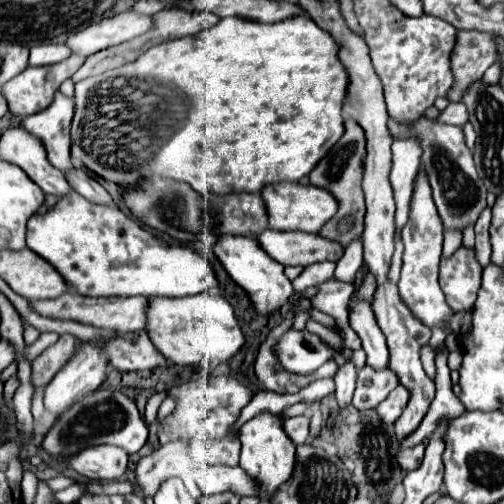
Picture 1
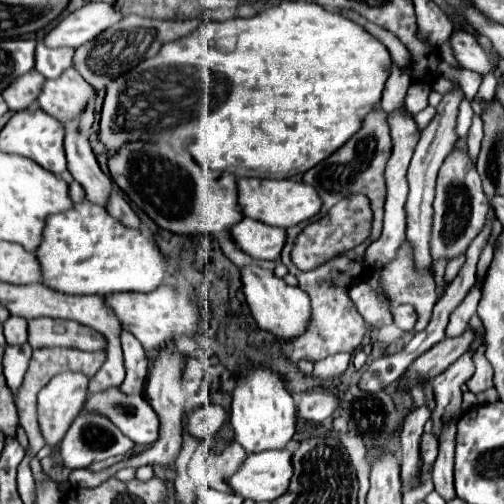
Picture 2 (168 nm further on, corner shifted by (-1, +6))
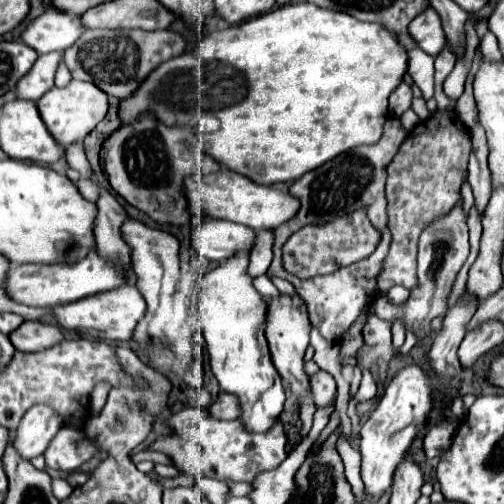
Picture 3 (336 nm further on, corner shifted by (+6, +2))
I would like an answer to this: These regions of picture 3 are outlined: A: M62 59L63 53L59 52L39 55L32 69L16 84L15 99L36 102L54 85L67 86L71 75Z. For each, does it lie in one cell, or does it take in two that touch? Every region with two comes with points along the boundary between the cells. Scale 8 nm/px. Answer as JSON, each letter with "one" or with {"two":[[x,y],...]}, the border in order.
{"A":{"two":[[62,60],[54,72],[55,84]]}}

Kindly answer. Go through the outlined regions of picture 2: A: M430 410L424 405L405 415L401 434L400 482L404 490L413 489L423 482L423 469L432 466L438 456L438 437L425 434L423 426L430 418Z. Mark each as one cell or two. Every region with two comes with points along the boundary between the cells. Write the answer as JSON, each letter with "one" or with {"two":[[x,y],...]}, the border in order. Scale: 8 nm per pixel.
{"A":{"two":[[424,433],[420,438],[419,452],[421,461],[426,466]]}}

